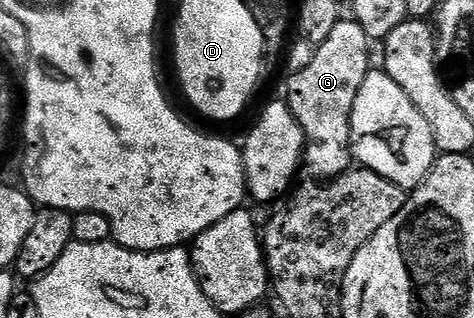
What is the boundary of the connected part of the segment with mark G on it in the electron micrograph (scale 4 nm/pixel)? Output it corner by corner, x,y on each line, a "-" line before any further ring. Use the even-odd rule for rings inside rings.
341,18
340,23
334,25
328,40
316,47
314,61
310,61
310,65
306,65
306,69
291,72
287,76
289,79
286,102
304,134
304,159
307,166
308,163
312,166
314,174
321,175
321,180
335,179
337,175
353,166
352,110
354,101
358,97
358,89
362,89
362,81
366,81
370,70
368,46
370,46
370,40
362,29
362,25
358,25
351,18

